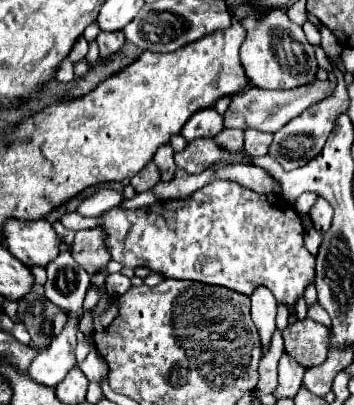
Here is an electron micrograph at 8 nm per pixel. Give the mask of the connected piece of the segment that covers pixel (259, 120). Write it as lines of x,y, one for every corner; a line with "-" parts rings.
316,80
310,86
304,88
294,88
294,90
260,90
260,88
248,88
248,92
236,94
232,98
232,104
228,112
224,114
224,124
226,128
240,128
240,130
262,130
262,132
278,132
284,124
288,124
292,118
300,116
306,108
312,104
318,104
326,96
334,92
334,84
330,80
320,82

